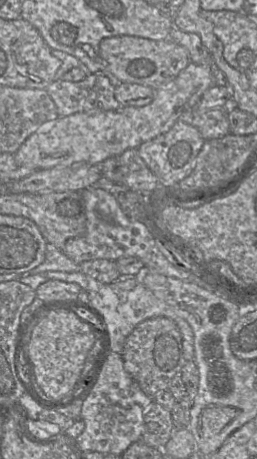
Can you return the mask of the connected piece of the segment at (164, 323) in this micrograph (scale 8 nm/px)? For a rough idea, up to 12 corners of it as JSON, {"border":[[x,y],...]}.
{"border":[[161,316],[127,336],[125,370],[146,395],[186,363],[178,326]]}

